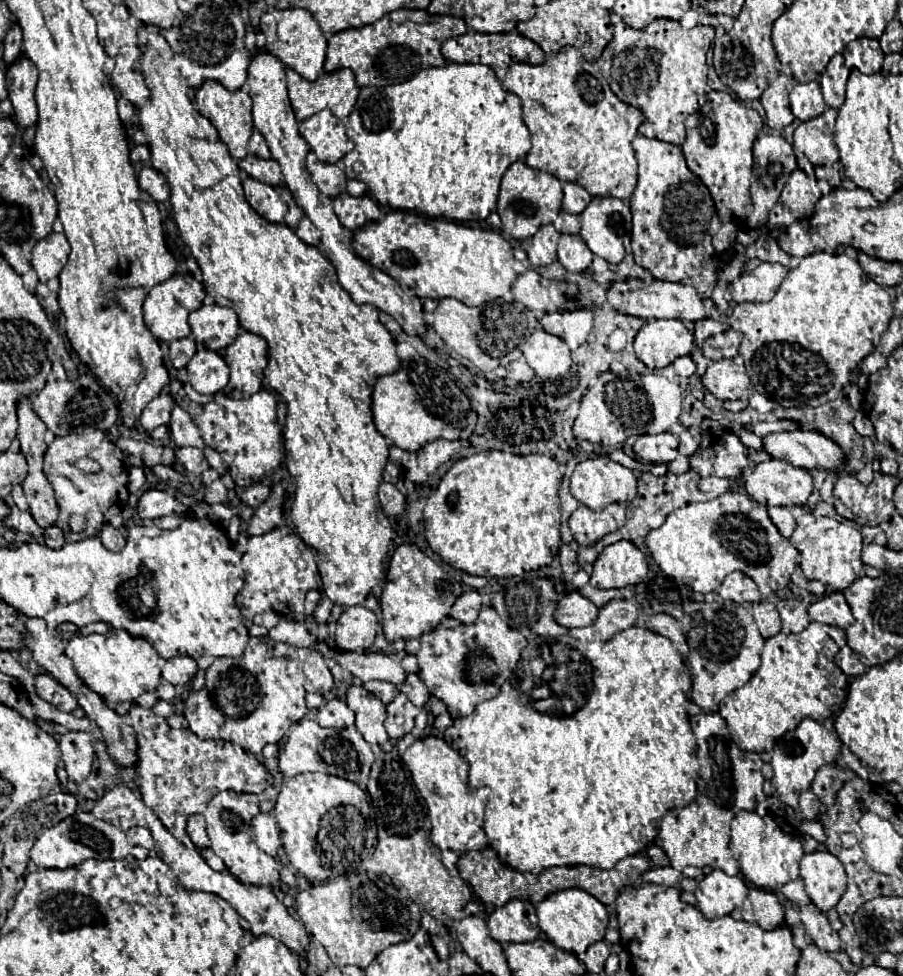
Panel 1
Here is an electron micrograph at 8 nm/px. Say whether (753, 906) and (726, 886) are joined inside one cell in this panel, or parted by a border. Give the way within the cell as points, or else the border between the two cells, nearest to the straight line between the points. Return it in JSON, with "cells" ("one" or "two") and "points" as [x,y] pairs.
{"cells":"two","points":[[731,915],[746,900],[747,894],[749,893],[749,887]]}

